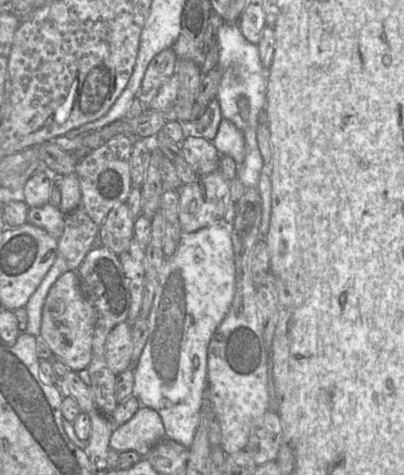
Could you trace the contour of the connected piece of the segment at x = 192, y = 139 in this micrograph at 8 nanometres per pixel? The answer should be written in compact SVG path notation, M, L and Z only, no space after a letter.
M188 131L180 147L183 158L197 175L206 175L219 169L220 157L212 141Z

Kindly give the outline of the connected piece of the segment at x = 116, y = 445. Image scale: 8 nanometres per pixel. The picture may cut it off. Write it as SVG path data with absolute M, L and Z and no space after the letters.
M141 405L129 421L115 427L109 448L119 453L132 450L144 457L165 437L160 415L155 410Z

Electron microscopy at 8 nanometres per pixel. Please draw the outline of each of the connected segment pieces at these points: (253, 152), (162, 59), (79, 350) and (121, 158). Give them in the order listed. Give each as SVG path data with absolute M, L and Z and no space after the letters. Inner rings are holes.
M223 23L217 30L217 44L219 48L218 68L222 74L218 85L216 99L219 102L221 116L232 123L244 133L245 137L245 157L238 166L237 177L244 187L258 188L261 171L264 162L258 148L256 131L260 123L266 121L266 88L268 79L268 69L261 64L258 46L248 41L242 34L238 23ZM247 98L248 100L248 120L244 121L240 114L238 100Z
M167 48L151 60L141 84L140 96L143 99L156 93L175 73L177 58L173 48Z
M75 271L62 274L50 288L42 309L40 339L67 367L78 372L87 369L92 357L92 341L97 320L95 308L84 297Z
M119 134L77 161L75 175L78 178L81 190L80 207L99 227L114 207L126 202L132 189L130 174L132 147L131 139Z

